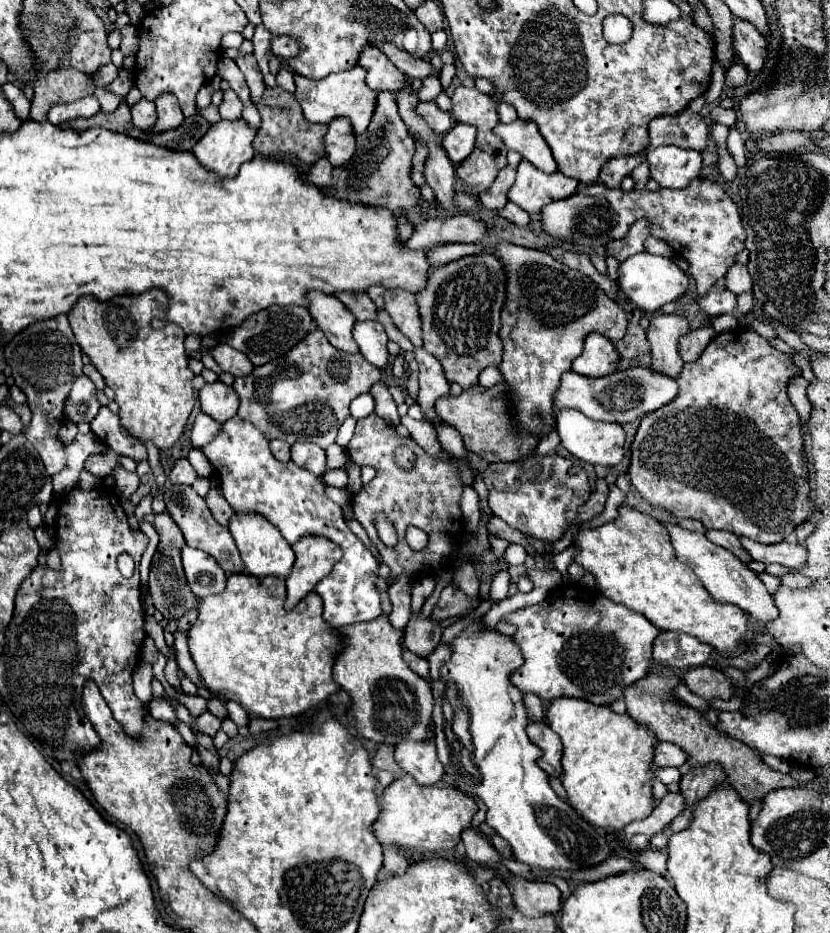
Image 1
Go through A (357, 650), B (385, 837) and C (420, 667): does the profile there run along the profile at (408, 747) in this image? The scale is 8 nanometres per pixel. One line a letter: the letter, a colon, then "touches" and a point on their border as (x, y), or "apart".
A: touches (413, 739)
B: touches (417, 781)
C: apart

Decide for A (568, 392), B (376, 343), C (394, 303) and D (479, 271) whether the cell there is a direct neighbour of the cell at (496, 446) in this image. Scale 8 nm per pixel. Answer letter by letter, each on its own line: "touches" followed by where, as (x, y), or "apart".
A: apart
B: apart
C: apart
D: touches (471, 385)

